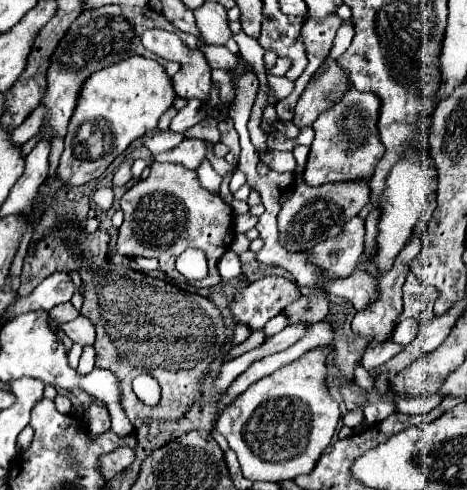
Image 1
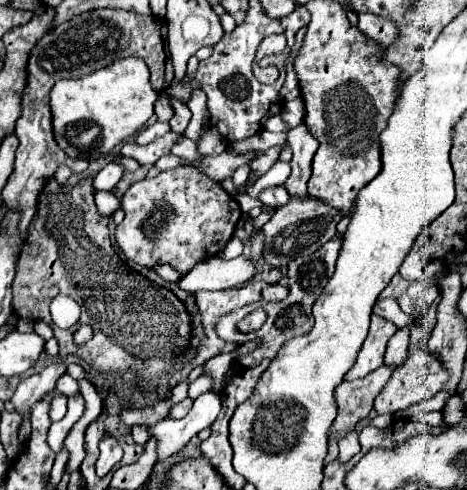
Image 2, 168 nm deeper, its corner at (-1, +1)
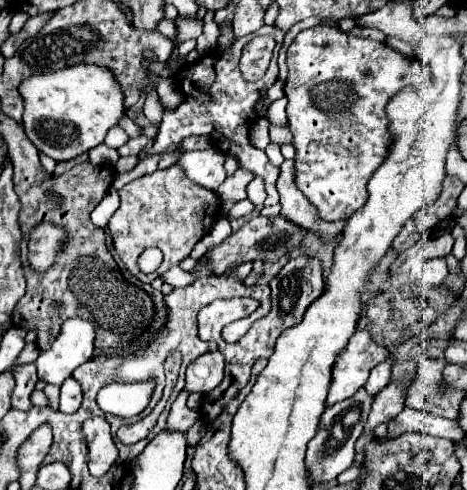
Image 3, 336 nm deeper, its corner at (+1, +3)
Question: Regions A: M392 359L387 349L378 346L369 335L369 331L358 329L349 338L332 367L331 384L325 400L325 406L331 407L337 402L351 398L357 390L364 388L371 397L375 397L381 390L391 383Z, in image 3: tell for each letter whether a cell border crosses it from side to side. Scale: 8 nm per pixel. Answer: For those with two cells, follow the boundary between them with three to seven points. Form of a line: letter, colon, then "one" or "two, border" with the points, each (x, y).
A: two, border (389, 359), (384, 359), (369, 371), (364, 387)

